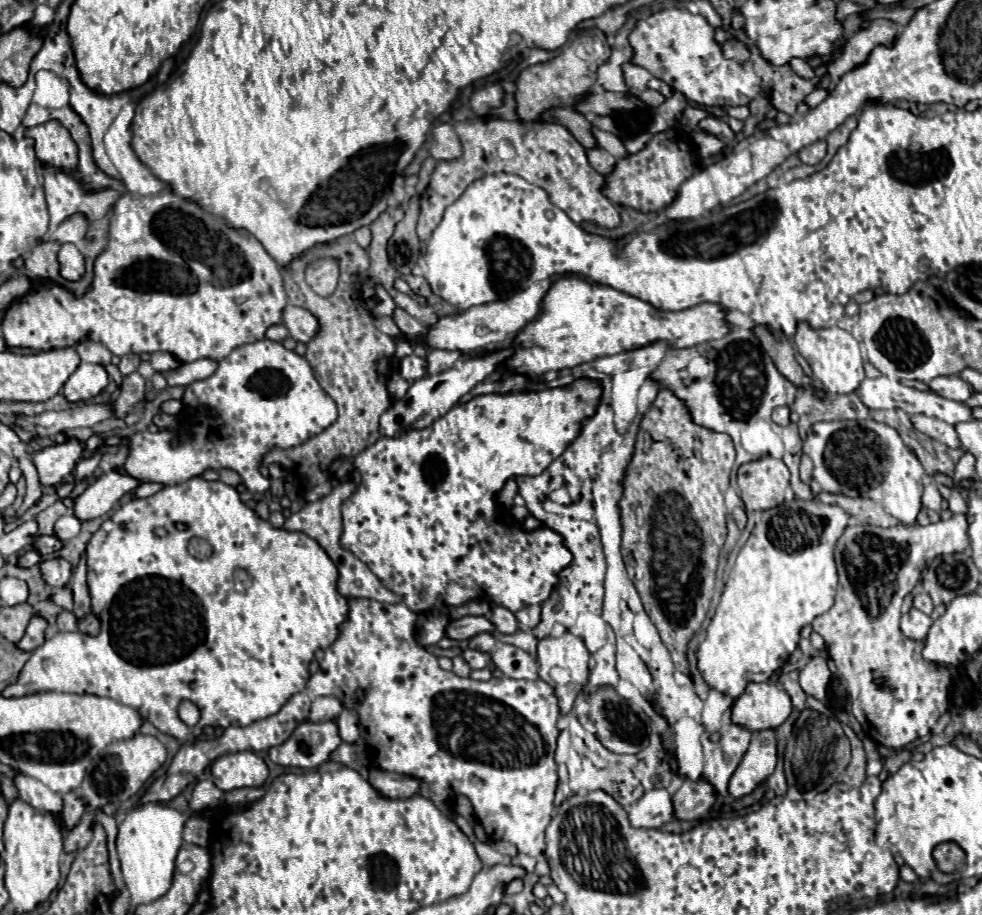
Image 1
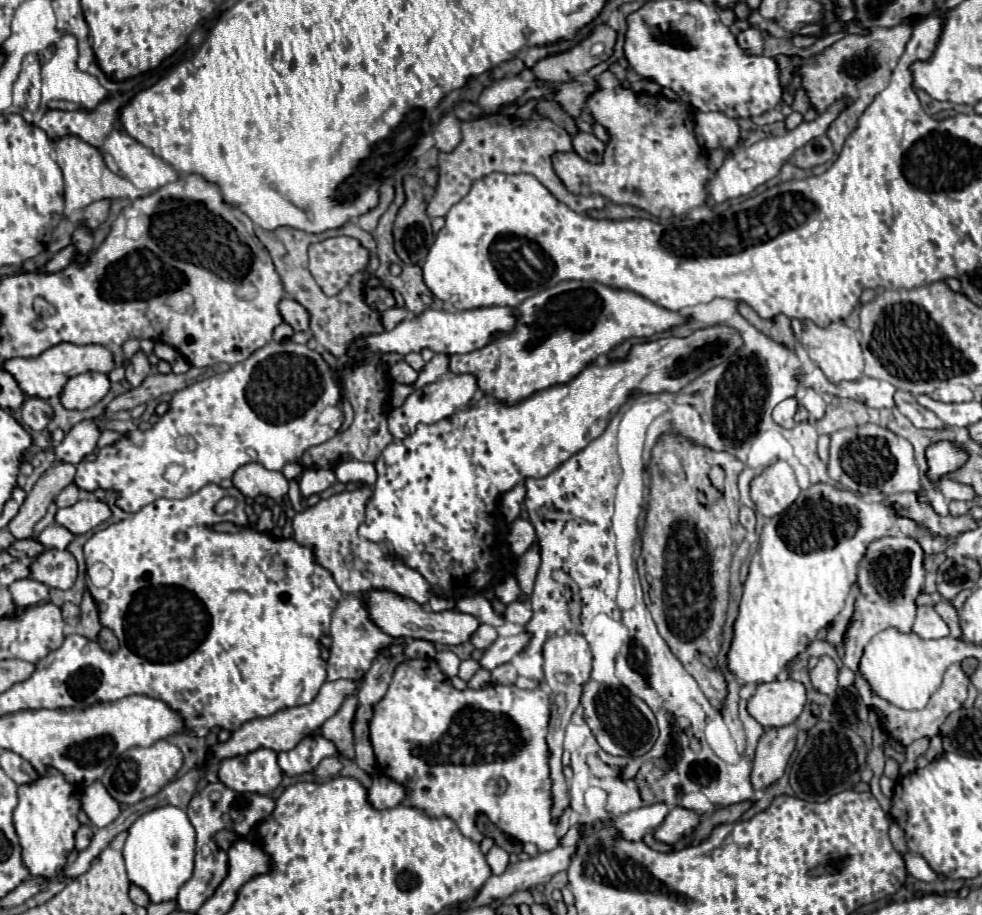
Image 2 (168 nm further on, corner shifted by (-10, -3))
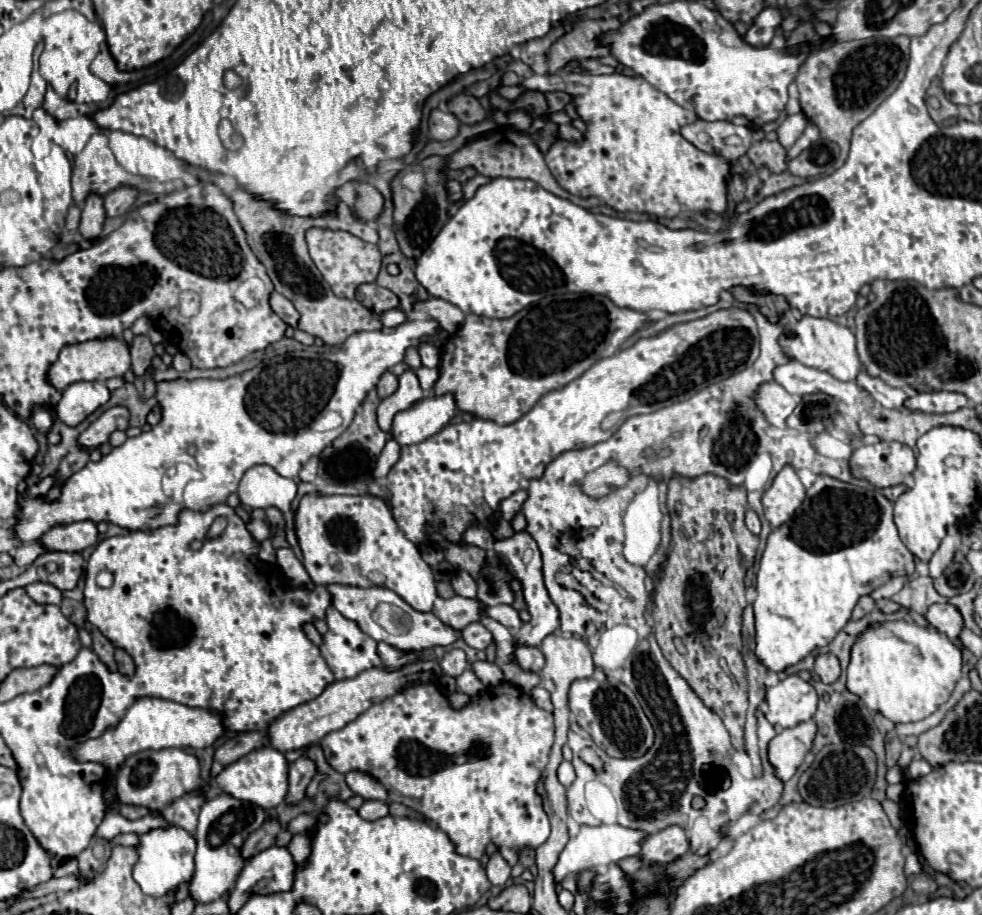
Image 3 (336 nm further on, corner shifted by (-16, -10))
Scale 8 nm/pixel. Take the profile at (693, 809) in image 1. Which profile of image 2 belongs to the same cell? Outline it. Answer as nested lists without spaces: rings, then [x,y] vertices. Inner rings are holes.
[[[676,806],[668,812],[662,826],[654,832],[656,840],[662,840],[666,844],[678,842],[682,836],[690,834],[700,822],[700,814],[696,810],[688,810],[684,806]]]

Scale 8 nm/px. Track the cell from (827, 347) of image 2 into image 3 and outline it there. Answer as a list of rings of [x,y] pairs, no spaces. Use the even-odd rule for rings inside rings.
[[[804,315],[800,321],[784,329],[780,337],[780,347],[784,347],[784,355],[788,355],[788,359],[796,359],[808,367],[826,371],[840,381],[854,381],[862,367],[856,353],[854,333],[848,327],[838,325],[830,319],[816,319],[816,317]]]

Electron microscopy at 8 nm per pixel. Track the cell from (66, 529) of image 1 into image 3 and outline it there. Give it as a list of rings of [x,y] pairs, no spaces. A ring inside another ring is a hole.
[[[34,541],[34,543],[26,543],[26,545],[22,545],[22,547],[16,547],[16,551],[12,551],[12,559],[14,559],[14,565],[18,565],[18,567],[28,567],[28,565],[32,565],[34,559],[36,559],[38,555],[42,555],[42,553],[44,553],[42,545],[40,545],[38,541]]]

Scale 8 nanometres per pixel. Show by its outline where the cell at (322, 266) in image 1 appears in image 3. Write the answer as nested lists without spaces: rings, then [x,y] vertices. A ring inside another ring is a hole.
[[[320,227],[308,229],[306,243],[310,249],[312,261],[316,263],[316,267],[320,269],[320,273],[324,275],[324,279],[328,281],[328,285],[338,297],[354,299],[354,291],[358,285],[376,281],[376,275],[380,271],[380,261],[382,261],[378,245],[366,243],[348,231],[332,231],[332,229],[320,229]]]

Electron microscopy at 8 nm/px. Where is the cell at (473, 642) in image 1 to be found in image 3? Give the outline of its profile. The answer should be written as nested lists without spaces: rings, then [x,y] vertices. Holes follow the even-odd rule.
[[[470,623],[462,631],[462,639],[474,649],[486,649],[492,641],[492,633],[482,623]]]

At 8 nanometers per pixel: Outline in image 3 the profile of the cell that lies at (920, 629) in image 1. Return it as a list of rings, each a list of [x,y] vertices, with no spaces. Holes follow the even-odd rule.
[[[950,603],[932,605],[926,613],[926,619],[934,629],[944,633],[948,639],[956,639],[960,635],[960,631],[964,629],[964,621],[962,621],[960,611]]]

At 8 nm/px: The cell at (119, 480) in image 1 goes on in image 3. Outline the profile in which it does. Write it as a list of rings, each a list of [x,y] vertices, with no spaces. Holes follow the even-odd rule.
[[[80,521],[72,525],[56,525],[40,537],[40,545],[46,551],[84,551],[98,541],[98,529],[92,521]]]

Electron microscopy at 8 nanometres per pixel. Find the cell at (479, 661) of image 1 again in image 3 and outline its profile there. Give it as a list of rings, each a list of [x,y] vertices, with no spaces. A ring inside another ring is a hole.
[[[468,527],[468,531],[464,531],[464,545],[476,545],[476,547],[482,547],[486,551],[496,551],[500,555],[504,555],[504,559],[512,565],[512,569],[516,571],[516,577],[522,585],[522,593],[524,593],[524,601],[526,601],[526,607],[528,607],[528,613],[530,613],[530,621],[526,625],[522,625],[520,633],[516,635],[516,641],[520,645],[540,645],[542,639],[550,633],[554,633],[558,627],[560,627],[560,613],[558,613],[558,607],[552,603],[546,587],[544,587],[544,579],[542,579],[542,559],[540,559],[540,551],[538,551],[538,545],[536,541],[526,533],[526,531],[520,531],[520,533],[514,533],[514,537],[510,539],[494,539],[492,533],[486,529],[486,527]]]

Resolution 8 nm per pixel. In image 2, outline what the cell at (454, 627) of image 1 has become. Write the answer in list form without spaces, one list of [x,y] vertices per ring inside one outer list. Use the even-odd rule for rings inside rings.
[[[372,590],[366,596],[366,604],[370,610],[370,618],[374,620],[376,626],[380,626],[380,630],[384,630],[386,634],[398,638],[422,638],[422,640],[430,640],[434,644],[444,644],[444,646],[456,646],[462,642],[468,642],[470,636],[478,630],[480,622],[478,618],[470,616],[470,614],[462,614],[458,610],[446,610],[446,612],[424,612],[416,602],[402,598],[394,592],[388,590]]]

